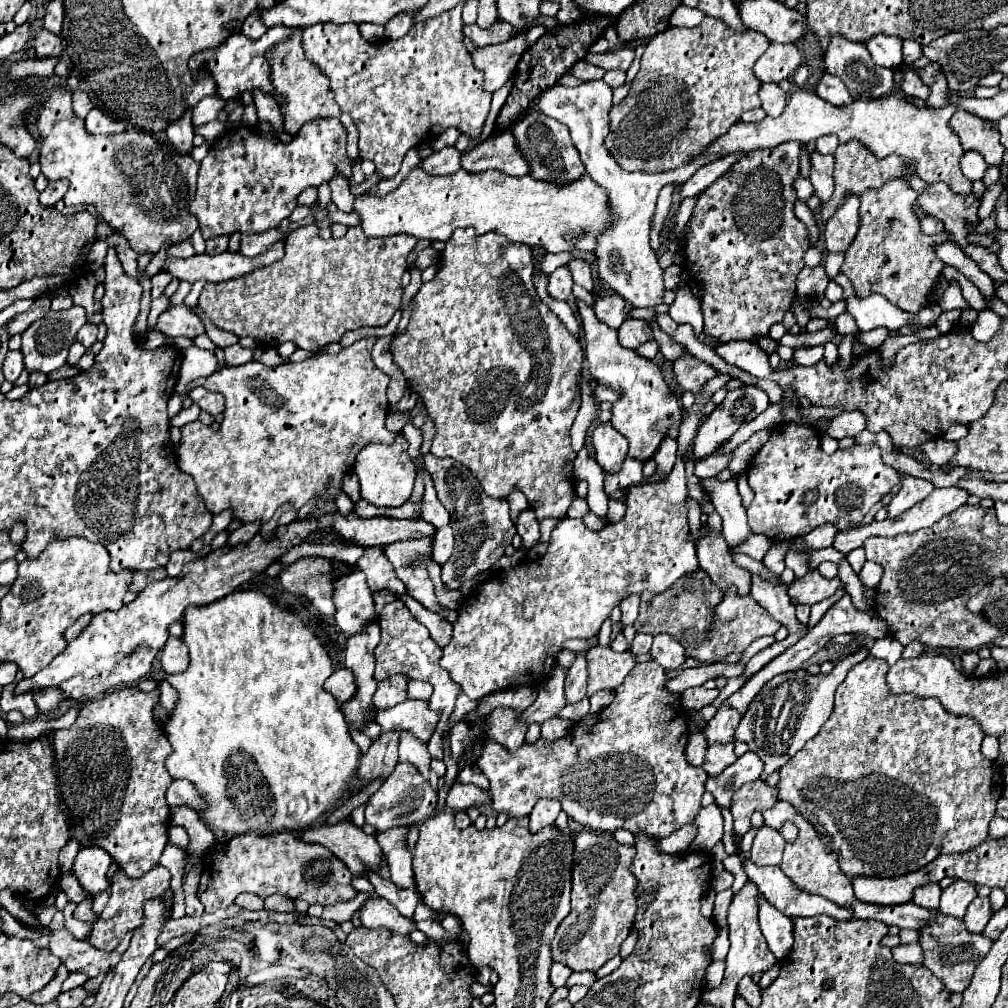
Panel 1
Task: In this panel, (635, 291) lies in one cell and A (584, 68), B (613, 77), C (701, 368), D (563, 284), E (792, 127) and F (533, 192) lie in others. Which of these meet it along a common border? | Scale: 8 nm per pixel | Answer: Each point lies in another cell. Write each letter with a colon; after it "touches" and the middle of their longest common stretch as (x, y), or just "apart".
A: touches (593, 79)
B: touches (607, 84)
C: apart
D: apart
E: touches (709, 155)
F: touches (606, 204)

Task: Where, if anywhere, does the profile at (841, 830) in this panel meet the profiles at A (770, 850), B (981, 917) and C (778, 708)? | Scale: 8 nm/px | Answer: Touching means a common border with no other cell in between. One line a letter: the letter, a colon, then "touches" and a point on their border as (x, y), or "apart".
A: apart
B: apart
C: touches (828, 717)

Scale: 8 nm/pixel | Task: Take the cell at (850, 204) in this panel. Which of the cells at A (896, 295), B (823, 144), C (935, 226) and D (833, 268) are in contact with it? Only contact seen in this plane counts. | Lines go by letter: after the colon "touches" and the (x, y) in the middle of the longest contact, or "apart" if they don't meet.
A: touches (858, 225)
B: apart
C: apart
D: touches (835, 251)

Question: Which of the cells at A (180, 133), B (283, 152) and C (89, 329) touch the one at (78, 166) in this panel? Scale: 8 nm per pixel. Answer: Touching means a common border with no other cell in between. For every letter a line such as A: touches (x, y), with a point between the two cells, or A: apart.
A: touches (177, 150)
B: touches (194, 197)
C: apart

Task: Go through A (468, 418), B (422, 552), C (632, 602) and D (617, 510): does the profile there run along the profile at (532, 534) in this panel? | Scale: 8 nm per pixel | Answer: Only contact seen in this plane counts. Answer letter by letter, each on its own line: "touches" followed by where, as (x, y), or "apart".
A: touches (535, 514)
B: apart
C: apart
D: apart

